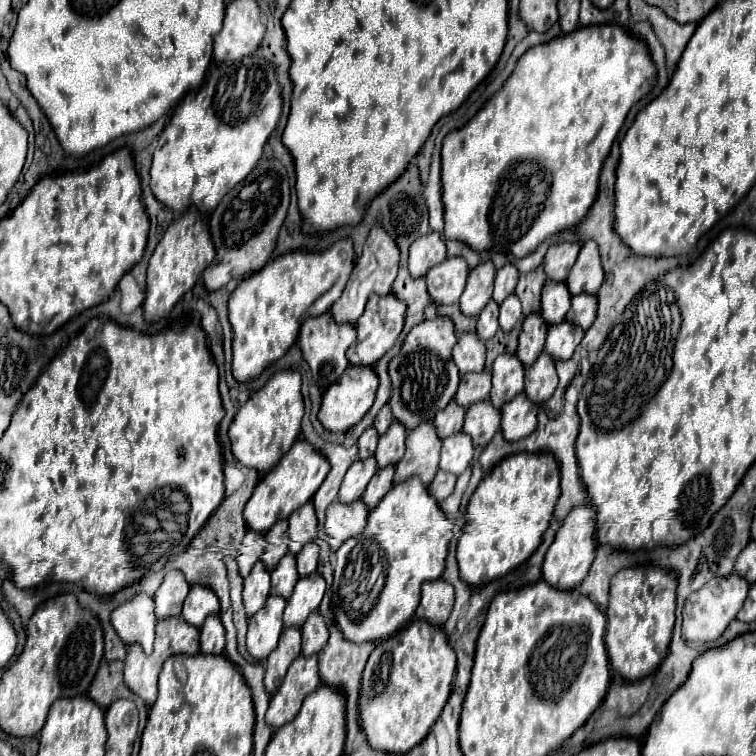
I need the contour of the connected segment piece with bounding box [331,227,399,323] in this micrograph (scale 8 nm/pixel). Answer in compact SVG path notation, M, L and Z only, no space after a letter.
M373 227L369 237L367 237L367 243L363 247L363 255L355 263L355 269L351 273L347 287L343 289L341 297L331 307L331 315L335 317L335 321L355 323L363 315L365 303L367 303L371 293L377 293L377 295L391 293L391 285L397 277L397 267L399 267L399 249L397 249L395 241L381 227Z

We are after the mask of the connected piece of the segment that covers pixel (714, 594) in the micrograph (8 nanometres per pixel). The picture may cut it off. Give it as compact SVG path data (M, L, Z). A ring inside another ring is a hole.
M737 573L729 577L715 577L703 589L695 591L683 607L683 639L687 643L709 643L721 637L731 621L735 621L749 593L749 583Z

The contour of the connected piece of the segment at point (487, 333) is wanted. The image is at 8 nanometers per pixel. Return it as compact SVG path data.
M491 299L485 309L479 313L479 321L477 321L477 335L481 341L489 341L495 337L497 329L499 329L499 305Z

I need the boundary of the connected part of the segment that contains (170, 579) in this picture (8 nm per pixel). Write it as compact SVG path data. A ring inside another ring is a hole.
M169 571L155 593L157 619L181 615L183 601L189 593L189 583L181 571Z

